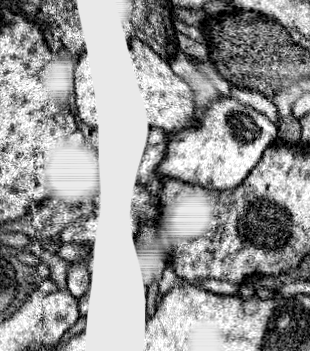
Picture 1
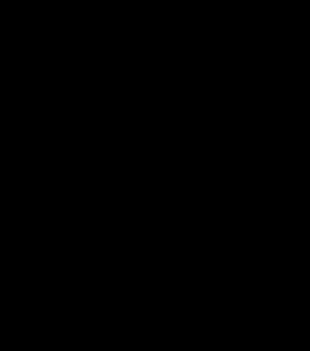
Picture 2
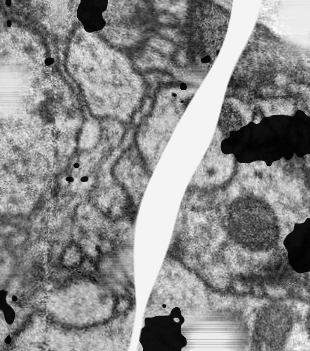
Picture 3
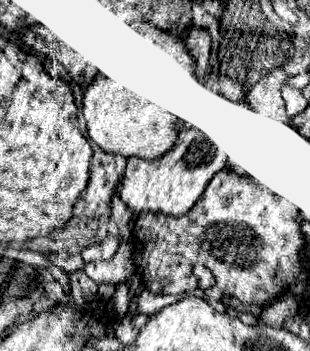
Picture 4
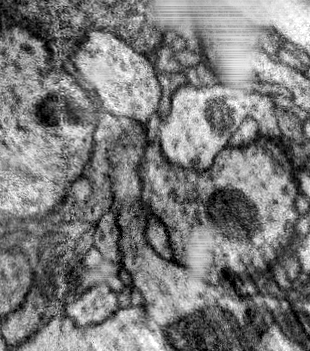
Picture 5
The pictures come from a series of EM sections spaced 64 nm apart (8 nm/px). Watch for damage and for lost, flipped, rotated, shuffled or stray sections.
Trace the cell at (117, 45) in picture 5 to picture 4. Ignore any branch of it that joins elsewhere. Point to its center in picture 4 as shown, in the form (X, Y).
(123, 116)

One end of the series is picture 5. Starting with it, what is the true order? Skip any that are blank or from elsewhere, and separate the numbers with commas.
5, 3, 1, 4

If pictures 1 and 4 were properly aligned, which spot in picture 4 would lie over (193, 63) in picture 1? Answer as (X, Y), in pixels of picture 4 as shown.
(201, 34)

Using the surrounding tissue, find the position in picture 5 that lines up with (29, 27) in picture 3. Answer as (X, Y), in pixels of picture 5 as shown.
(31, 25)

